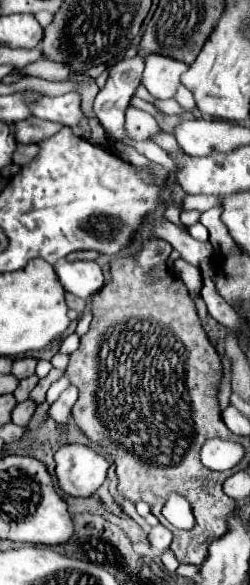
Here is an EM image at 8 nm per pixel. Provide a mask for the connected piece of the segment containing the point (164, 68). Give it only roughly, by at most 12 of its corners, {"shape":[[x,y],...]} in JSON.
{"shape":[[145,54],[141,84],[159,100],[173,98],[187,64]]}

